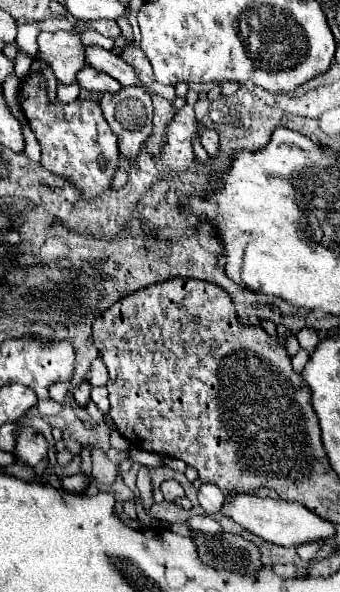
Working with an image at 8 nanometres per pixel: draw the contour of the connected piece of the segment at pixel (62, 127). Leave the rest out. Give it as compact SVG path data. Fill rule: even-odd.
M30 73L24 79L18 101L20 101L24 115L42 147L42 167L52 171L58 177L68 179L80 191L82 199L96 199L100 193L104 193L110 187L110 181L114 179L114 173L118 169L118 141L116 141L116 135L112 133L112 129L108 127L98 101L80 101L78 99L68 105L62 105L58 101L50 103L48 95L46 95L46 79L42 73Z

